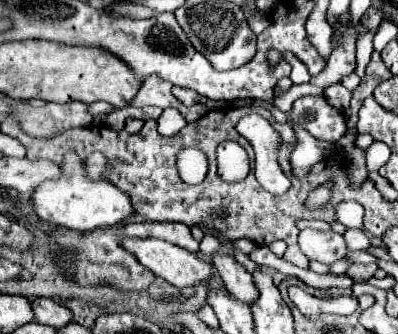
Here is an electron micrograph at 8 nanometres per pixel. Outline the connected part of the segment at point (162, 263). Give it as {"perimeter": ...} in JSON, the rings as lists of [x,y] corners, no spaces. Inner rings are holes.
{"perimeter":[[[134,238],[134,240],[122,240],[122,246],[138,256],[138,262],[154,272],[156,276],[164,278],[176,288],[196,286],[196,284],[208,284],[212,280],[212,266],[196,254],[178,248],[164,240],[146,240],[146,238]]]}

